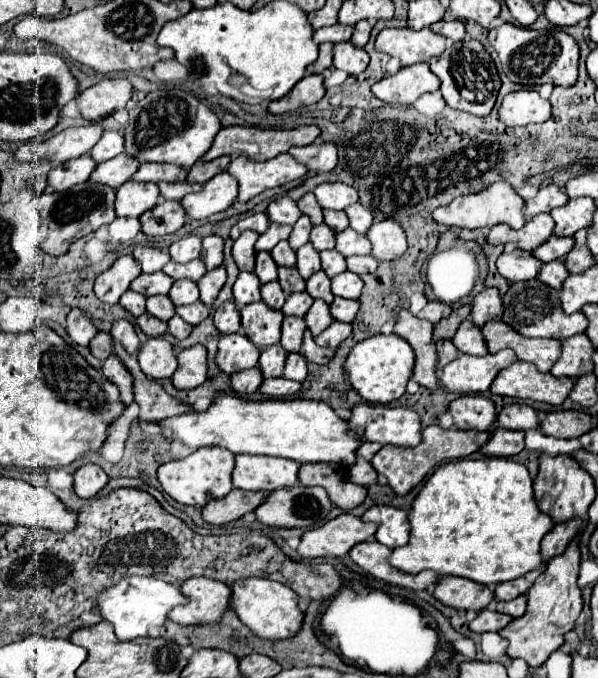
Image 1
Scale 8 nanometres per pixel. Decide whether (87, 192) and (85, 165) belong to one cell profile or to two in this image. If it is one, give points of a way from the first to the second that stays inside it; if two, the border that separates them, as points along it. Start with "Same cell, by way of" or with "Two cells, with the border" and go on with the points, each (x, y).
Two cells, with the border (47, 190), (64, 192), (70, 190), (73, 186), (89, 181)

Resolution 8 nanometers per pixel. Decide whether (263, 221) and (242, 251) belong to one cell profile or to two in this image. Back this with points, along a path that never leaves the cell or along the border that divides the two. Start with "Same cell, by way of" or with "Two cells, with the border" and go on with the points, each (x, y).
Two cells, with the border (235, 239), (237, 239), (243, 232), (245, 232), (245, 230), (255, 230), (255, 232), (259, 233), (260, 235)

